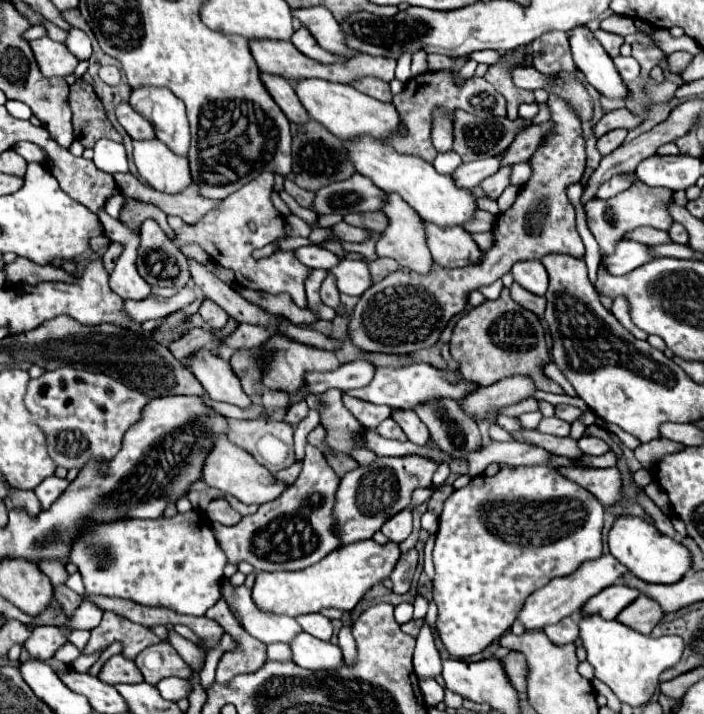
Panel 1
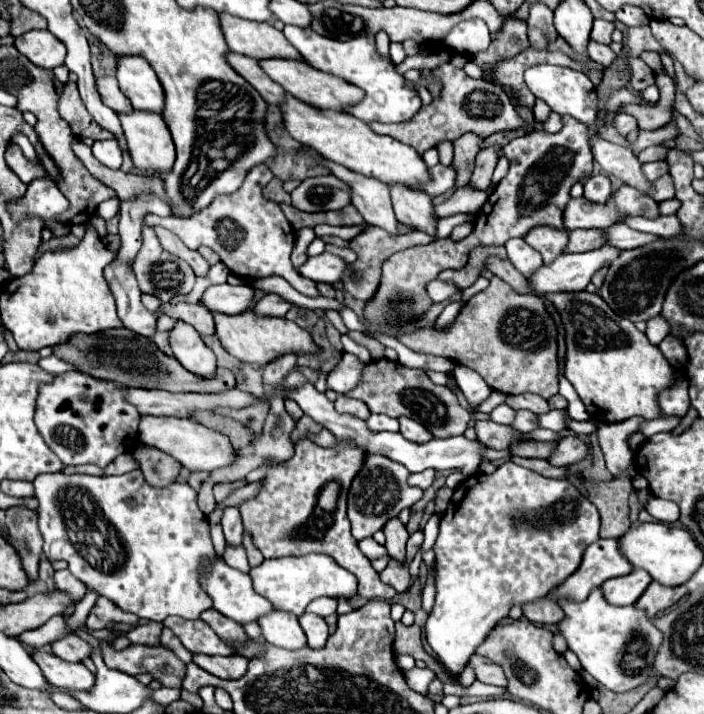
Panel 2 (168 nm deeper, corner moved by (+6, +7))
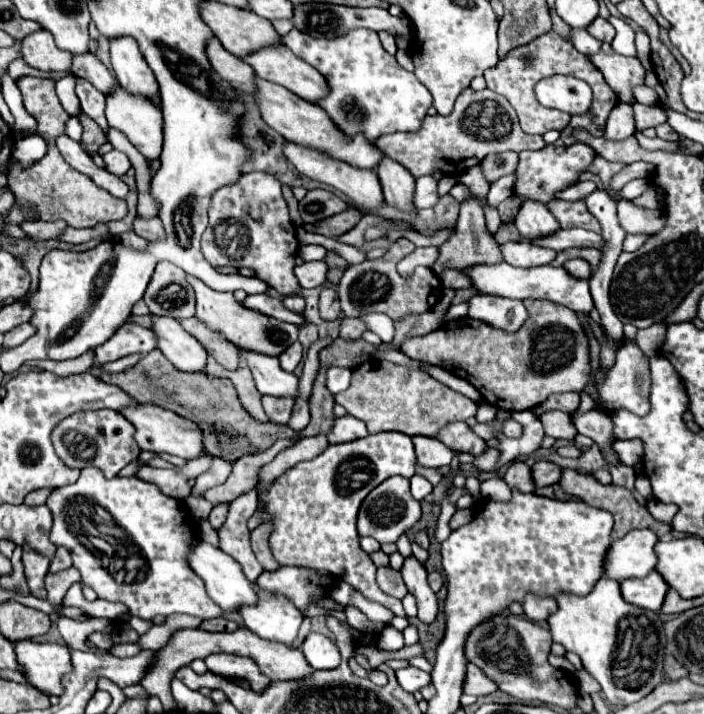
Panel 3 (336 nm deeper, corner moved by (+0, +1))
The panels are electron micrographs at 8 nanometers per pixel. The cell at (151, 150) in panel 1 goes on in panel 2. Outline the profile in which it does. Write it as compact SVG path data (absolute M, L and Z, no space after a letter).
M133 111L131 115L119 115L119 119L121 119L121 127L127 139L127 149L133 159L133 165L141 171L153 171L153 173L171 171L175 163L175 145L163 117L159 113Z

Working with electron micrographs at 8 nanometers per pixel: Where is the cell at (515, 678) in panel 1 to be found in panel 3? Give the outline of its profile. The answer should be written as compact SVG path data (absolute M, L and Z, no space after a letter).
M467 663L467 671L465 671L465 679L463 679L463 693L481 697L481 695L491 695L495 691L497 691L497 685L491 683L491 679L483 677L479 667Z

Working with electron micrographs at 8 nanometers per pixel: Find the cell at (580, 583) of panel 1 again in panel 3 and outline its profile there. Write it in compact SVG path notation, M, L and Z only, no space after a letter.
M635 529L623 539L613 541L605 565L605 577L619 581L629 577L645 577L657 565L657 555L653 551L657 541L659 537L651 529Z

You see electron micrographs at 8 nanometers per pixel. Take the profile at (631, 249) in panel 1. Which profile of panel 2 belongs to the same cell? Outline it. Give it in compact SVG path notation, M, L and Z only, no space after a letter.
M603 245L585 253L565 253L551 265L543 265L529 279L529 285L537 295L553 291L581 291L591 281L593 273L605 265L611 265L621 253L615 245Z

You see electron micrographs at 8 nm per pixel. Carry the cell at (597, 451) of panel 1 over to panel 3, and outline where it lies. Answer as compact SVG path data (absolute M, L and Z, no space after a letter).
M537 461L531 467L531 479L533 479L535 487L555 485L559 481L559 473L561 473L561 469L555 463L549 463L549 461Z

